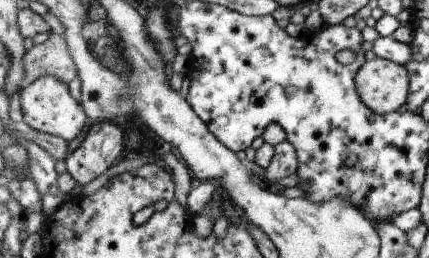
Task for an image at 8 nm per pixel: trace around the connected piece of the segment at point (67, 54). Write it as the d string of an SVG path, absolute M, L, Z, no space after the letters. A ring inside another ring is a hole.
M55 32L44 43L29 49L24 60L24 86L33 84L41 76L55 76L67 84L78 77L78 68L66 37Z

